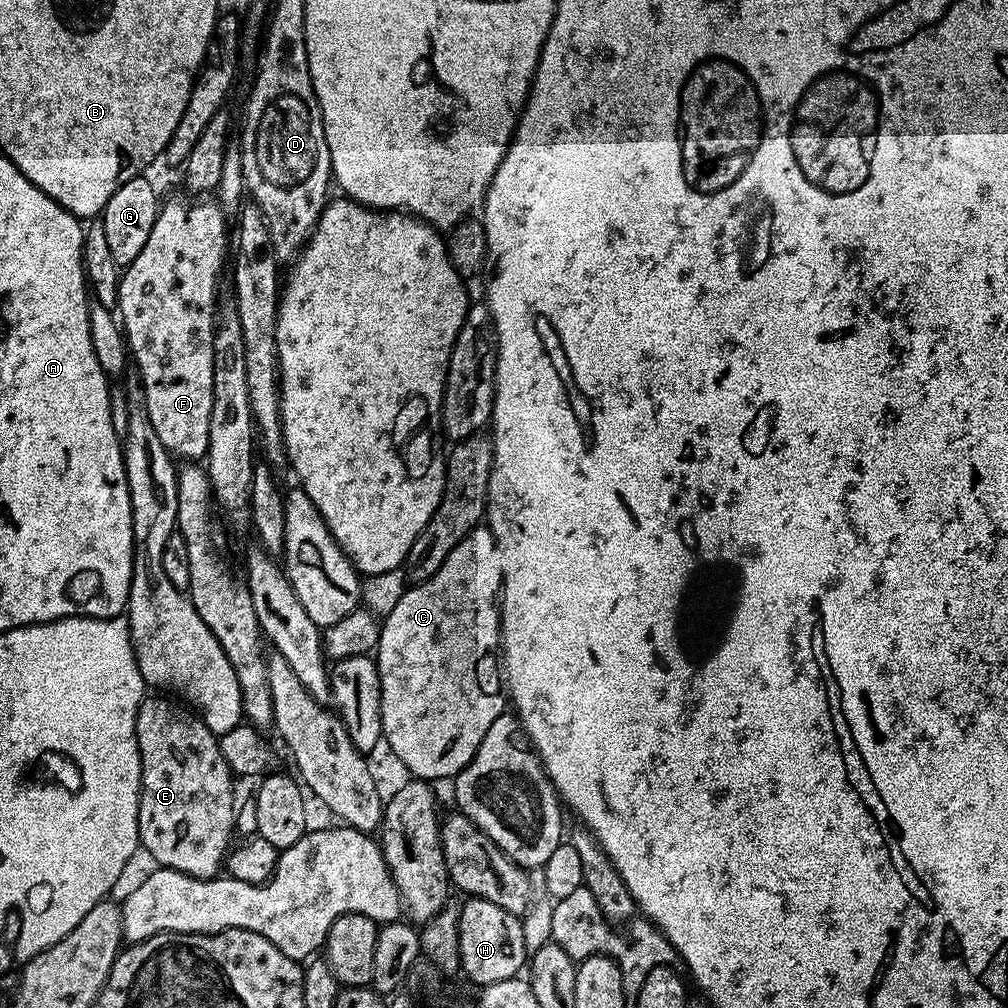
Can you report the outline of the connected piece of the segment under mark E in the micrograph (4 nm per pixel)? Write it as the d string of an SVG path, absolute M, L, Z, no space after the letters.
M145 697L136 719L136 741L140 747L140 842L143 851L148 851L159 867L173 868L199 880L210 880L219 873L216 872L219 868L221 871L226 849L234 840L237 810L232 797L234 774L222 758L218 736L207 728L199 715L167 697L161 697Z

